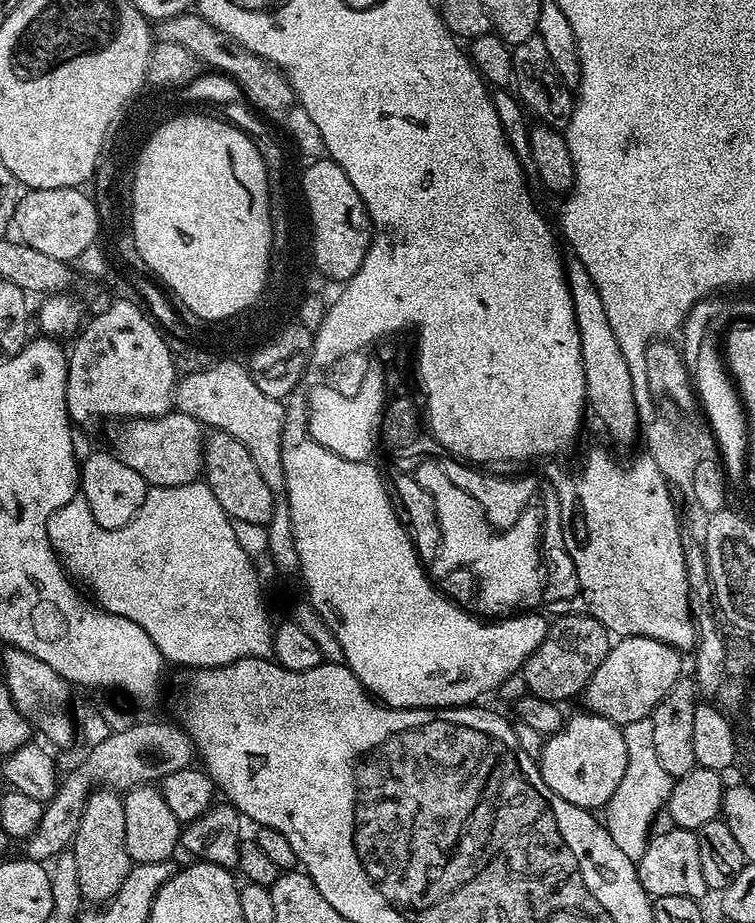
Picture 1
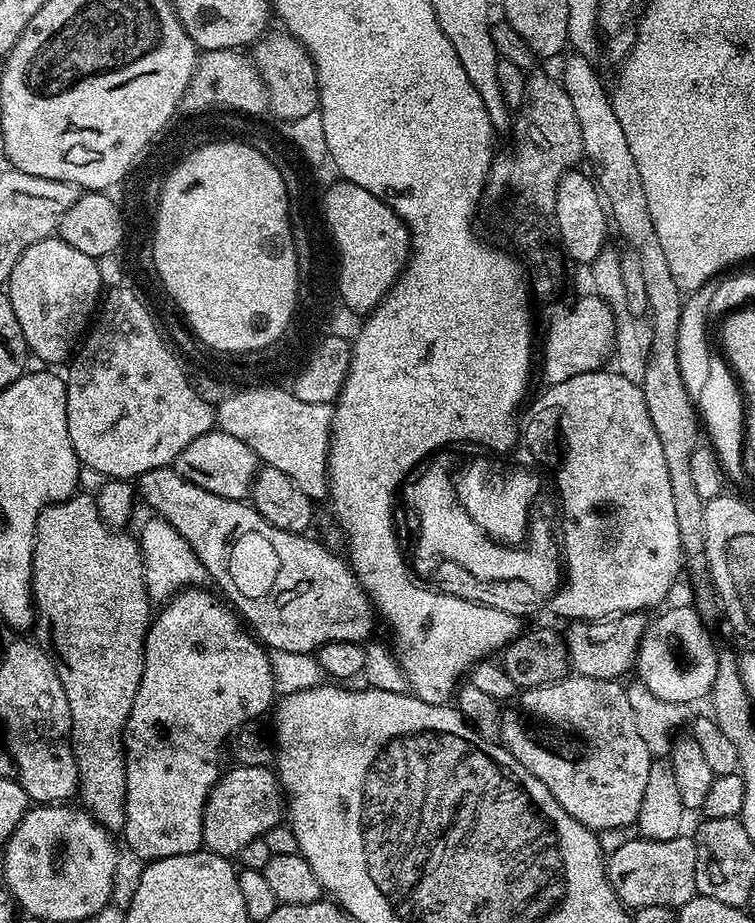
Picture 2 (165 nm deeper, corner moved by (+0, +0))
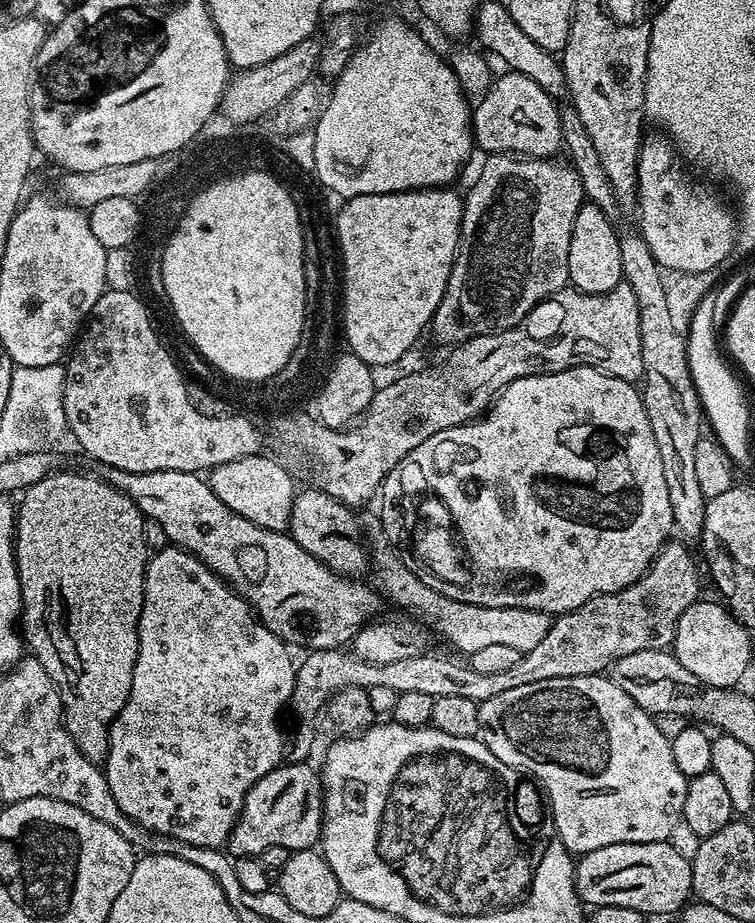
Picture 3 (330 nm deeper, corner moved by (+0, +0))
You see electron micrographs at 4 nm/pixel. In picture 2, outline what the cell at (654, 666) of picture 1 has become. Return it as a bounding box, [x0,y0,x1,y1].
[634,604,718,706]

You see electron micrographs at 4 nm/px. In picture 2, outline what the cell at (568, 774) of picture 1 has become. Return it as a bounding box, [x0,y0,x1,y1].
[499,674,654,834]

